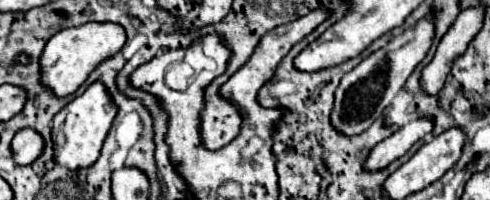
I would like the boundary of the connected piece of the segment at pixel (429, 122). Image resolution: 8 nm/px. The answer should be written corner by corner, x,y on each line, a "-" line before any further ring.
418,117
412,119
410,123
406,123
404,127
400,127
396,133
392,133
388,139
380,141
372,151
370,157
366,161
366,169
370,171
378,171
384,169
388,163
392,163
394,159
402,157
418,139
422,137
430,137
434,129
434,119
432,117

